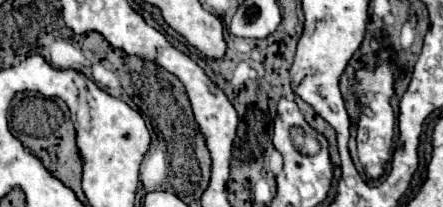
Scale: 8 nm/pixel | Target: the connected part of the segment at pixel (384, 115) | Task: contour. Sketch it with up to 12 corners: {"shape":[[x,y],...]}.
{"shape":[[393,112],[361,114],[359,160],[377,180],[393,142]]}

